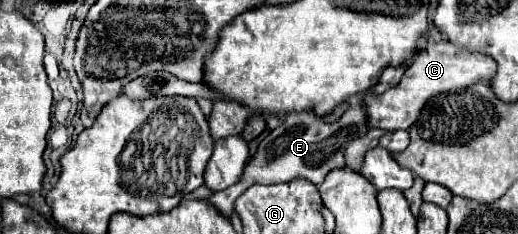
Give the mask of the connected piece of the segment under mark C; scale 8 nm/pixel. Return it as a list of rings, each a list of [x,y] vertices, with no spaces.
[[[448,40],[442,42],[428,42],[426,50],[422,50],[414,62],[406,68],[400,82],[392,88],[388,88],[384,94],[366,92],[362,96],[364,108],[366,108],[366,120],[370,128],[382,128],[388,132],[394,130],[408,130],[412,122],[416,122],[416,116],[420,116],[420,108],[428,102],[428,98],[436,96],[436,92],[446,90],[460,90],[468,84],[488,84],[492,78],[492,72],[496,72],[496,62],[490,56],[460,52],[458,48],[452,48]]]

